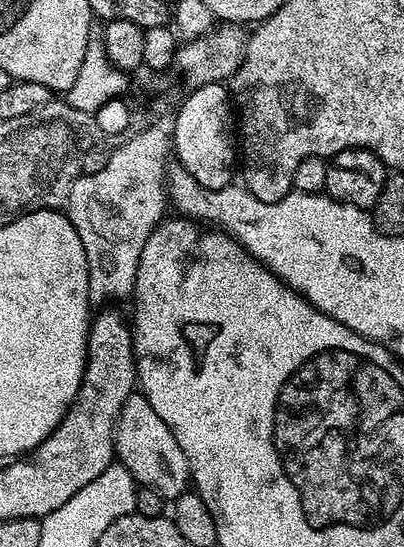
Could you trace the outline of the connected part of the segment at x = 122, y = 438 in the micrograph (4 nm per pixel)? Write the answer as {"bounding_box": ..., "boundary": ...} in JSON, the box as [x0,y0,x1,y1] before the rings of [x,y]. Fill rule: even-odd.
{"bounding_box":[113,392,191,500],"boundary":[[[134,392],[123,404],[113,431],[113,448],[116,461],[125,466],[142,487],[158,490],[166,500],[186,493],[191,482],[187,456],[183,456],[183,448],[179,448],[171,428],[159,420],[155,408],[151,408],[144,394]]]}

